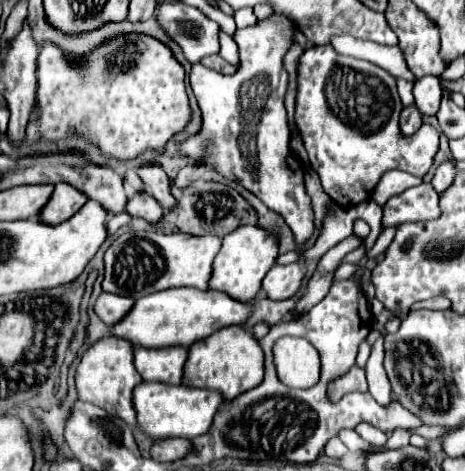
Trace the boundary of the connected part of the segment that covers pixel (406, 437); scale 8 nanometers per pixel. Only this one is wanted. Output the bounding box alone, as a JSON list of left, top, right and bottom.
[375,428,412,451]

